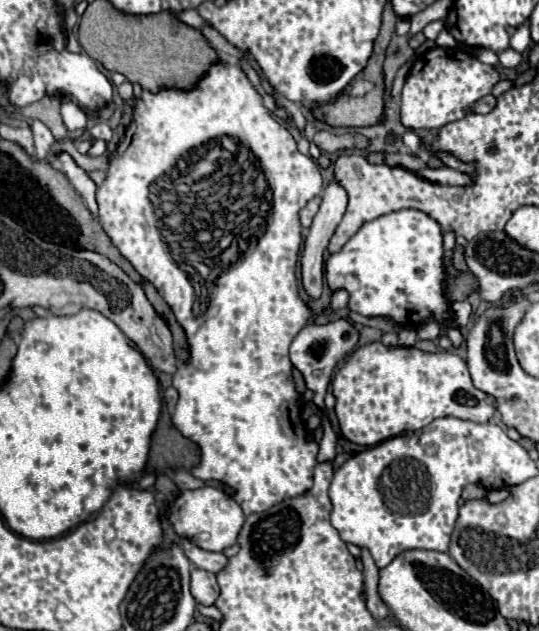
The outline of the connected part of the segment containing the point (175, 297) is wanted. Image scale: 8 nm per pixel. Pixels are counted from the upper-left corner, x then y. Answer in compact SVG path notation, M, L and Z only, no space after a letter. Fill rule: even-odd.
M227 62L213 64L209 68L209 72L199 80L197 88L191 90L191 92L179 92L179 90L163 90L159 94L145 92L139 100L135 100L133 120L131 120L131 124L127 128L127 140L129 142L121 142L119 148L115 150L115 154L111 156L105 180L103 180L103 184L97 186L99 222L101 222L103 230L107 232L107 236L111 238L113 246L165 298L165 302L171 306L177 322L181 324L181 328L187 334L189 360L187 360L187 364L177 368L177 372L173 374L173 388L177 388L177 392L179 392L179 400L177 400L177 406L175 406L175 412L173 412L173 424L185 438L197 442L199 448L201 448L201 464L197 468L193 468L191 474L195 478L201 478L201 480L219 480L223 484L231 486L235 490L235 502L243 508L245 514L265 512L271 506L283 502L285 498L295 498L295 496L305 494L313 486L313 468L317 464L317 442L308 436L306 424L301 417L301 413L299 413L301 394L295 390L293 364L289 360L289 344L293 342L297 332L313 318L313 312L311 312L309 304L303 302L301 296L299 296L297 278L295 278L295 266L297 266L299 248L301 248L301 240L303 240L301 238L301 224L299 224L299 210L315 194L321 194L321 190L323 190L323 180L321 180L321 174L319 174L319 166L313 162L311 156L303 156L297 150L297 144L295 144L293 136L287 132L287 128L283 124L279 124L265 110L265 106L261 102L261 96L251 86L251 82L247 80L245 72L237 64L227 64ZM215 286L217 286L217 294L215 294L215 298L211 298L211 304L207 306L205 314L195 314L193 312L195 300L199 300L203 304L203 300L207 300L207 296L211 296L211 288L215 288Z

